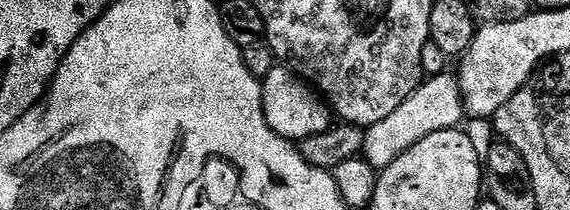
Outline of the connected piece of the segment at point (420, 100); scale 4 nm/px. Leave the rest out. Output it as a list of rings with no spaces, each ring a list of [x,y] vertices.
[[[450,73],[428,77],[408,96],[405,104],[385,116],[385,120],[377,120],[377,124],[366,127],[362,157],[367,158],[375,170],[382,172],[397,160],[397,156],[409,152],[413,144],[421,144],[421,140],[425,140],[425,136],[433,136],[433,132],[456,129],[462,118],[465,118],[465,107],[458,77]]]

